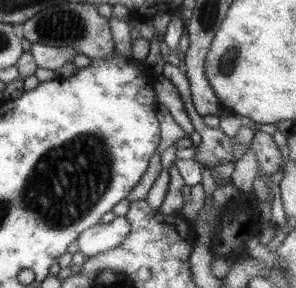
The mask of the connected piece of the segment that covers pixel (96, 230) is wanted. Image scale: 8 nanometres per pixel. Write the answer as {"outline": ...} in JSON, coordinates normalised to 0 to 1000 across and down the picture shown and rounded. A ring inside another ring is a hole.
{"outline":[[[389,753],[375,774],[328,778],[280,802],[260,830],[264,858],[297,896],[355,878],[405,854],[436,816],[436,767],[422,753]]]}

